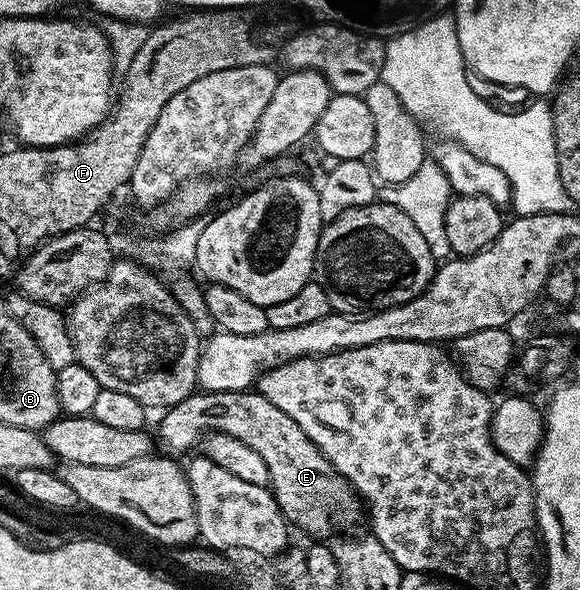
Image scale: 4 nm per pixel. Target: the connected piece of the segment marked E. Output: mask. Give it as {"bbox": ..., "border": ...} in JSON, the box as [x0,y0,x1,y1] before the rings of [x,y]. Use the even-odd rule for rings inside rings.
{"bbox":[159,390,362,538],"border":[[[196,390],[189,398],[185,398],[185,402],[177,402],[172,408],[166,409],[162,416],[163,421],[159,424],[159,440],[163,443],[164,453],[187,452],[195,443],[196,447],[208,434],[224,432],[237,438],[237,442],[245,442],[249,450],[261,454],[265,466],[269,466],[269,478],[271,479],[269,487],[275,494],[279,509],[287,517],[288,525],[295,527],[296,524],[301,531],[315,536],[311,538],[327,538],[323,536],[330,534],[331,527],[347,528],[350,524],[357,523],[359,514],[362,515],[361,501],[355,495],[355,489],[351,487],[351,483],[327,461],[325,454],[321,454],[319,447],[307,437],[305,430],[301,430],[301,426],[297,426],[297,422],[293,422],[293,418],[289,418],[289,414],[285,414],[285,410],[277,410],[277,406],[273,406],[273,402],[269,402],[269,398],[265,398],[257,390],[245,392]]]}

